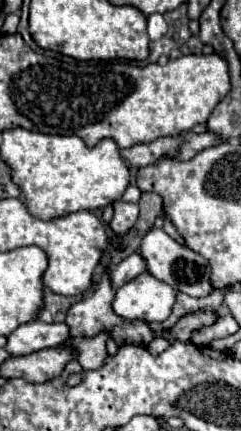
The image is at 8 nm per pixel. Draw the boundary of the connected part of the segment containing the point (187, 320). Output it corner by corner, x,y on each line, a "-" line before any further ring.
199,311
199,313
191,313
191,315
185,315
177,321
175,327
171,327
171,333
169,333
169,339
175,341
175,339
183,339
185,343
189,343
189,337
191,337
191,331
211,323
211,319
215,319
217,313
213,311

